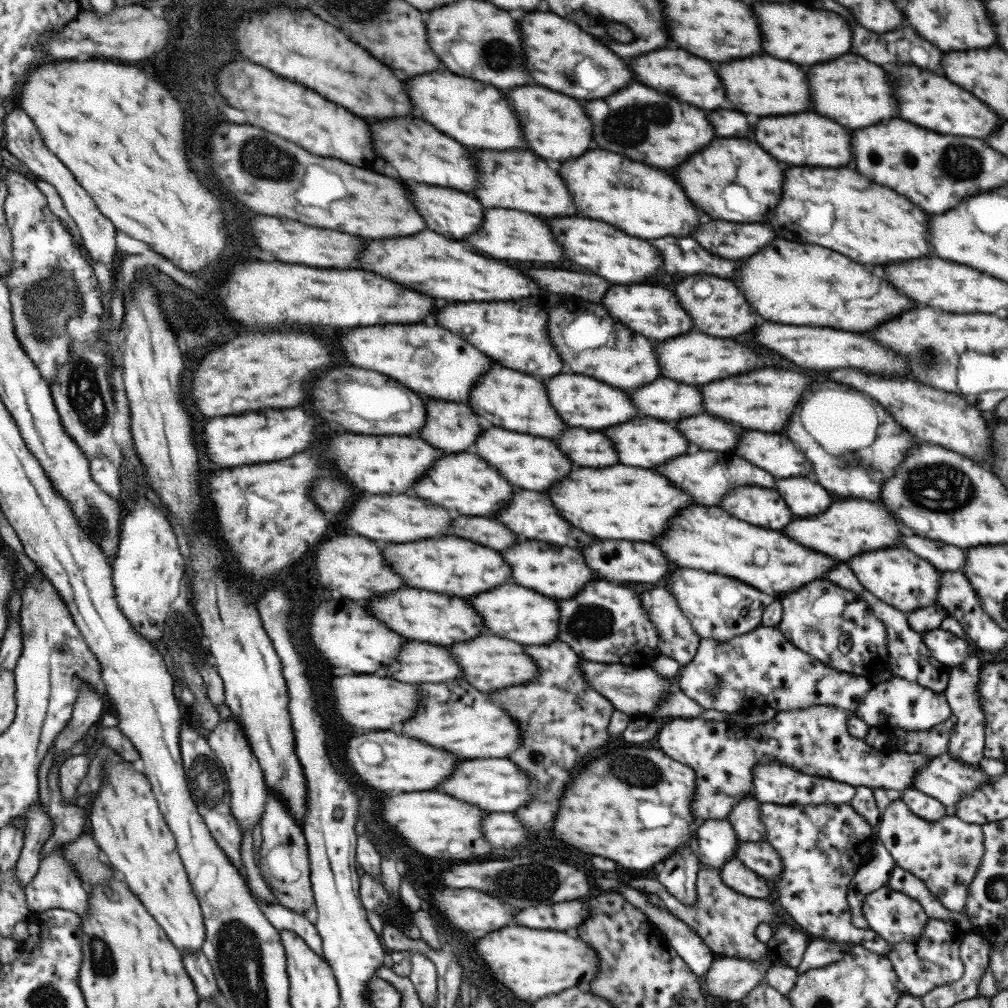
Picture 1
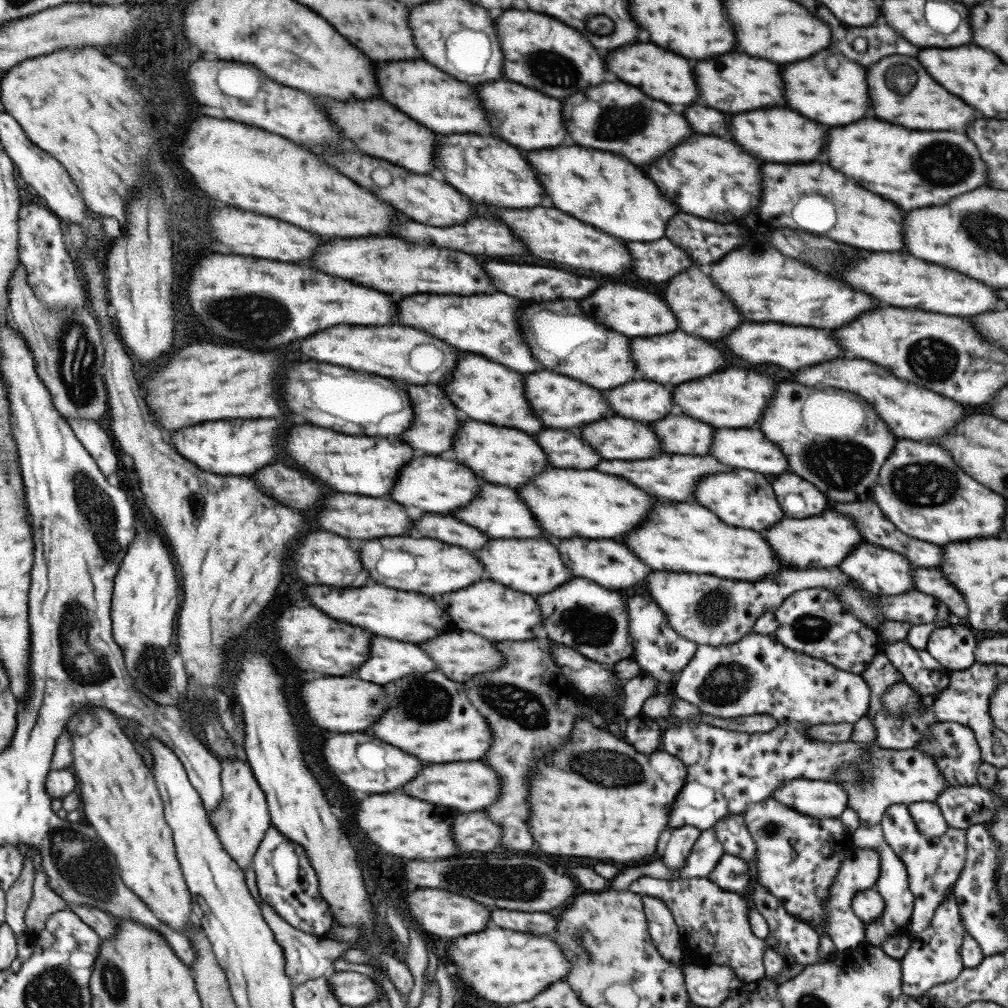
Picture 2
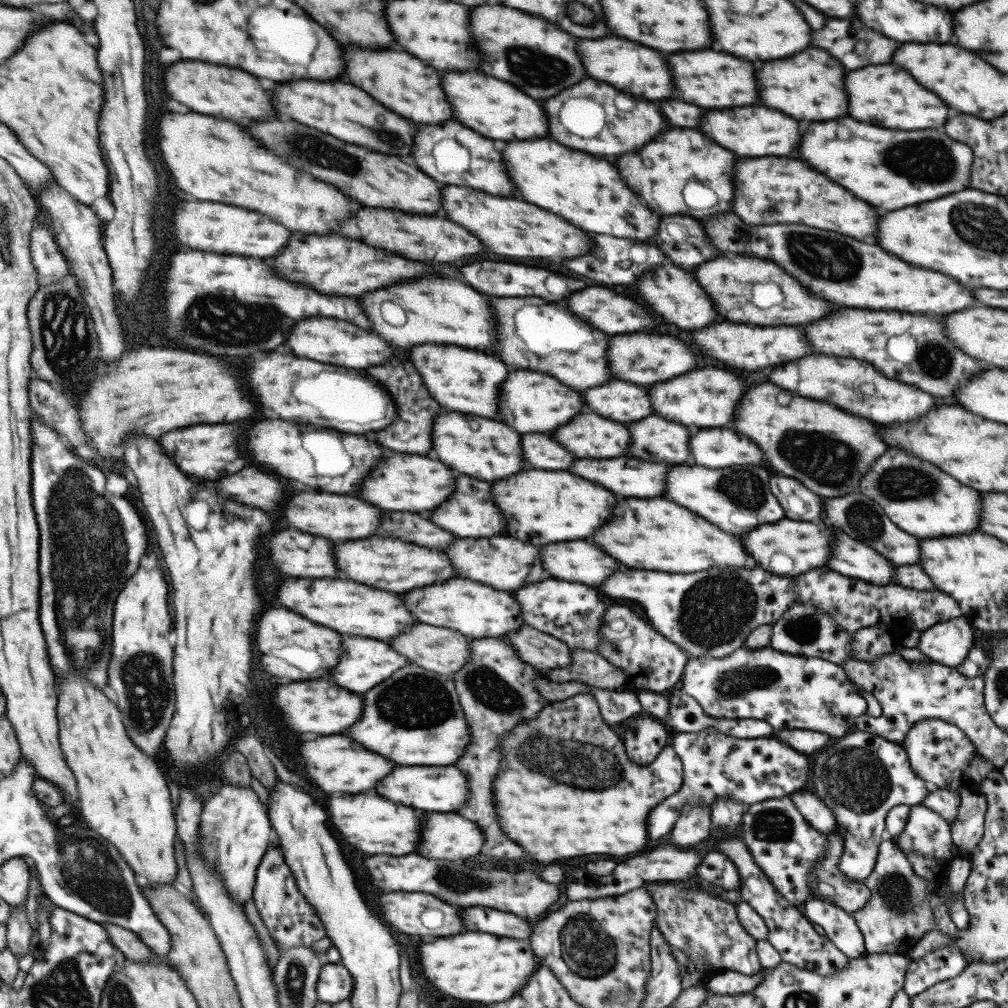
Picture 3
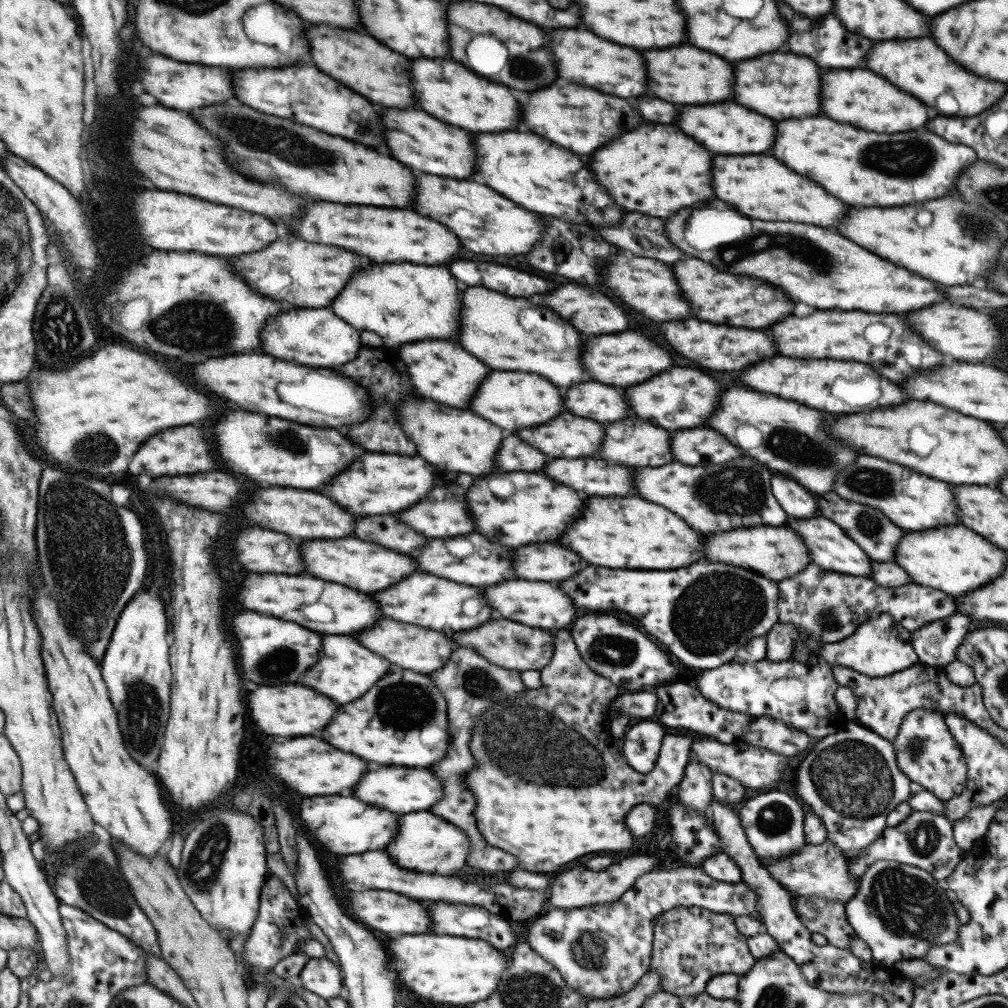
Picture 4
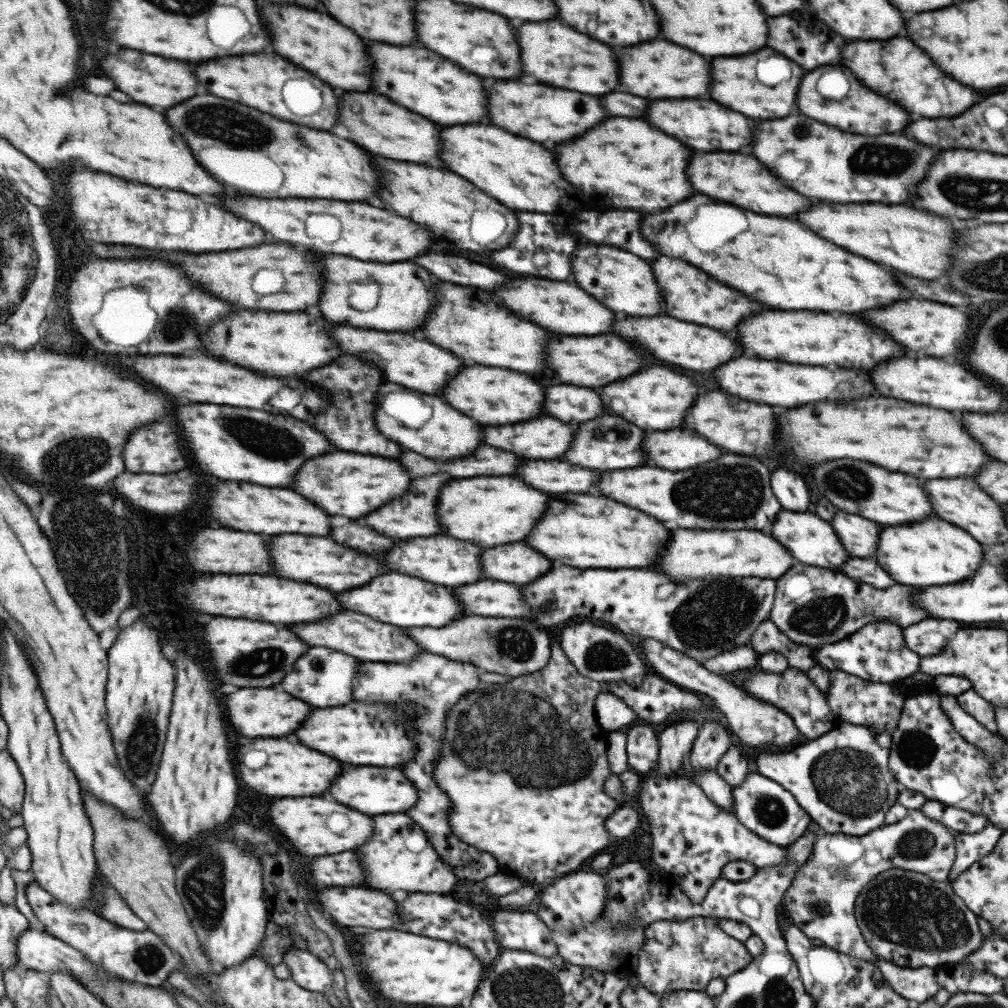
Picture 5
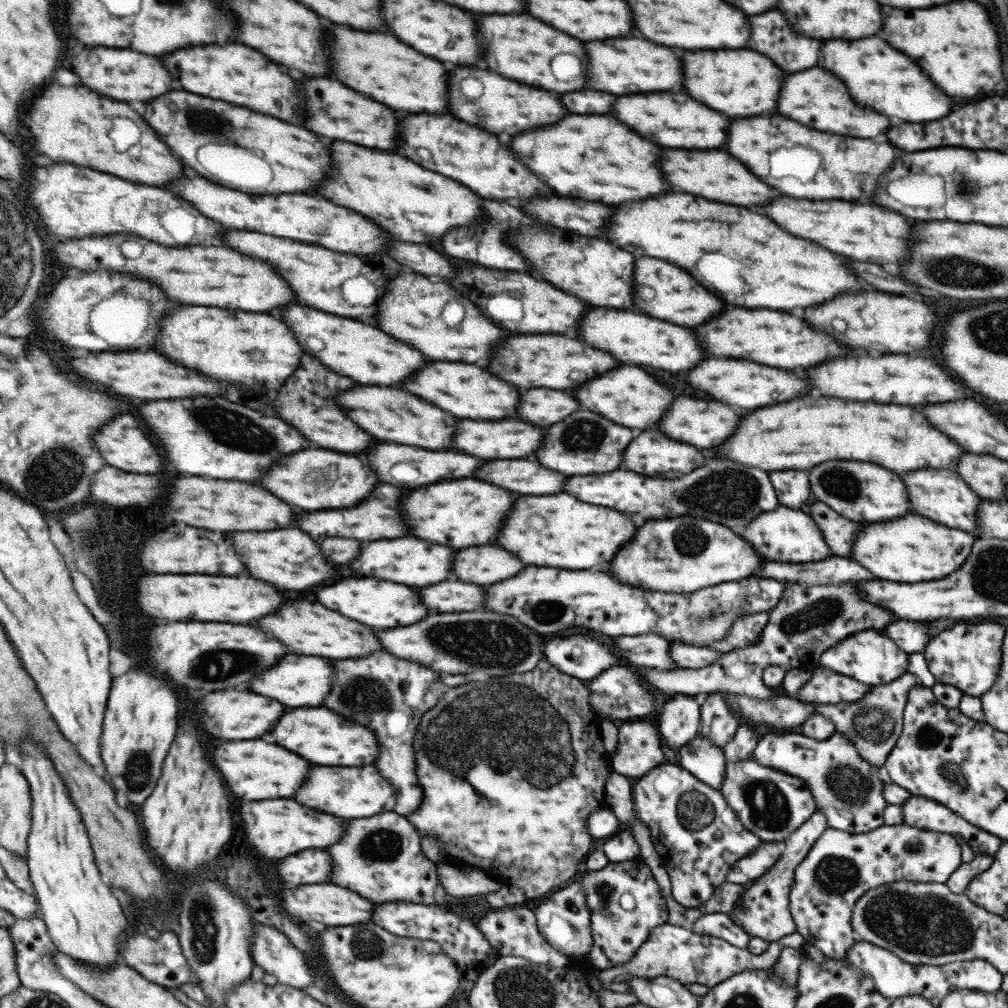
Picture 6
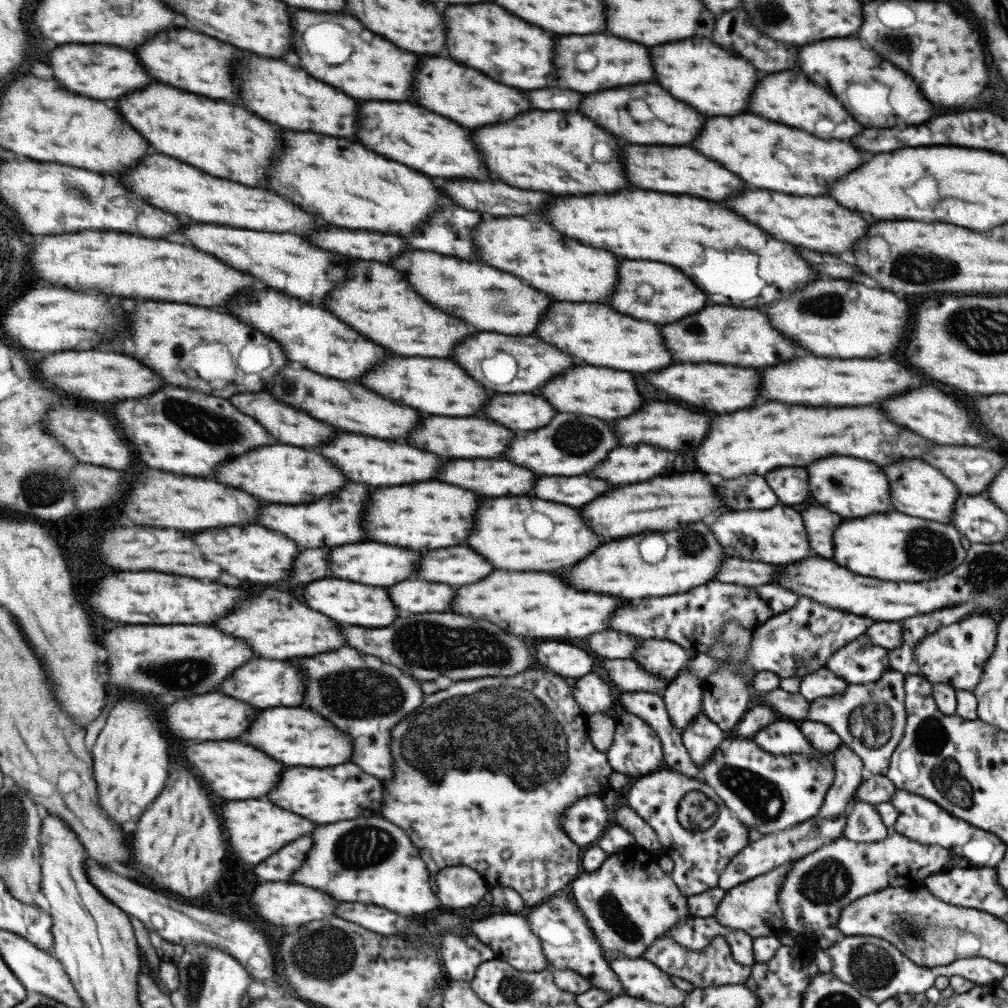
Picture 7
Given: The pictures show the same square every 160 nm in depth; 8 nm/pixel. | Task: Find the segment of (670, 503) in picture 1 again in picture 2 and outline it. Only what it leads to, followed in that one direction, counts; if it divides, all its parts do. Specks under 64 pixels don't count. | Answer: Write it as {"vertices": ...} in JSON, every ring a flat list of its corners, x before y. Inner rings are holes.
{"vertices":[[547,470,517,488,541,530,551,538,615,538,635,528,651,510,653,496,621,478,595,470]]}

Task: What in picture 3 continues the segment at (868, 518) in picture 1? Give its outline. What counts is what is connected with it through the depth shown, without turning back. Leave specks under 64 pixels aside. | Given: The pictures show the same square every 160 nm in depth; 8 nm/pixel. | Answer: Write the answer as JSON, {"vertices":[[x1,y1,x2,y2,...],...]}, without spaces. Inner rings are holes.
{"vertices":[[787,518,775,524,757,526,755,530,747,532,741,538,743,538,743,548,757,562,759,568,771,574,791,577,797,577,798,574,806,573,809,569,826,566,831,546,831,532,823,524,795,522]]}

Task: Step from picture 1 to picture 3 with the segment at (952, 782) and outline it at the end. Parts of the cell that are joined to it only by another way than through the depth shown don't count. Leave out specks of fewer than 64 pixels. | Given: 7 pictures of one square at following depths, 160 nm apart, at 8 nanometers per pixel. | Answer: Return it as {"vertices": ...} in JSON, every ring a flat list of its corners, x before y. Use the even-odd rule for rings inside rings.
{"vertices":[[857,729,834,738,827,746,813,752,809,780,813,784,812,792,834,814,835,831,838,832,839,828,845,830,839,870,846,879,861,882,868,877,875,864,879,843,885,836,887,811,897,805,919,805,932,789,910,769,900,744],[814,897,806,900,800,911,811,924,821,926,831,944,848,959,862,958,867,954,861,931,857,928,852,913]]}

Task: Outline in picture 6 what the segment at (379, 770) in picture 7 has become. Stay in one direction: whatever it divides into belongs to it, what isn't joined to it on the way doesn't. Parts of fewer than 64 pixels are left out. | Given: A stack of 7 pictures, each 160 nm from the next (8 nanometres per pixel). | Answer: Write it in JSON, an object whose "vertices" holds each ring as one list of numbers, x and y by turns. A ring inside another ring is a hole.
{"vertices":[[386,650,365,657,334,659,333,668,333,688,331,696,325,699,325,706,339,710,343,718,359,722,361,726,369,726,379,736,383,754,379,754,379,762,373,762,373,766,379,766,379,770,391,778,391,786,397,788,395,812,413,812,421,802,421,790,413,774,411,744,422,714,439,700,445,690,438,681,442,674,418,662,397,658]]}

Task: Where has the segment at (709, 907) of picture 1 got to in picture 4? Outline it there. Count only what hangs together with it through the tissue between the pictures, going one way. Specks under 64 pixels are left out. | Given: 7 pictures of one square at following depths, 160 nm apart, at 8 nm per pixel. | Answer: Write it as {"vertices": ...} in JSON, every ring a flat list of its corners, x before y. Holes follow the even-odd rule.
{"vertices":[[678,906,662,912,655,921,652,930,652,950,649,971,655,971,661,977,661,989,673,996,691,996,704,991,707,982,719,974,747,973,755,964,747,949,746,936,736,928,731,914,717,914,699,907]]}

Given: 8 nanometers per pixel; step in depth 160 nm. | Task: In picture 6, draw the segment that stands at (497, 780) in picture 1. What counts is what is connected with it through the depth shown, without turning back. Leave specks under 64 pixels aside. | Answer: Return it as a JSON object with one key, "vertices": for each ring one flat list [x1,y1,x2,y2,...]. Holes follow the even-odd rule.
{"vertices":[[317,766,315,774,311,774,311,782,295,794,297,802,307,802,317,810,327,810,327,814,341,816,341,818,367,818,373,814,385,810,393,810,395,804,395,794,393,788,383,782,383,778,375,772,373,766,363,766,363,768,341,768,341,766]]}

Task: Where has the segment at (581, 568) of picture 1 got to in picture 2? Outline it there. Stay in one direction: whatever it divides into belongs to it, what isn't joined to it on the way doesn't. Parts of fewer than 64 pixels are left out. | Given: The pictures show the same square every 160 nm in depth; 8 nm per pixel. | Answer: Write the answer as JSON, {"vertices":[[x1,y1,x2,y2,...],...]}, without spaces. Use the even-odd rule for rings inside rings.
{"vertices":[[489,540,489,544,483,544,483,548,475,550,473,554,483,564,489,580,525,594,551,592,571,578,569,570,557,556,557,550,541,540]]}

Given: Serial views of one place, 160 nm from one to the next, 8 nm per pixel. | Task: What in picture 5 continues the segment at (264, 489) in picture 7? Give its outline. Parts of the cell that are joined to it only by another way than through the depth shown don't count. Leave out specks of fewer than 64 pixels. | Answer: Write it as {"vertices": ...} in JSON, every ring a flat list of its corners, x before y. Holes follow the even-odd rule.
{"vertices":[[335,452,323,454,323,458,311,458,311,462,307,462,303,470,299,470,299,478,295,478,293,490,299,490,299,494,307,494,311,502,319,502,319,506,323,506,323,510,327,510,329,514,359,518,395,498,393,494,401,494,407,486,407,472,401,470,399,464,393,460,353,452]]}

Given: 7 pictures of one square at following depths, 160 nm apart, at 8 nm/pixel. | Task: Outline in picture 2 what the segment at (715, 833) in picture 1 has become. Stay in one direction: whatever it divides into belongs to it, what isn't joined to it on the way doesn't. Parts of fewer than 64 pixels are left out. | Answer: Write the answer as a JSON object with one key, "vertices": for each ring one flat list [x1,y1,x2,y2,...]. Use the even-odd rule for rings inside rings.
{"vertices":[[710,828,700,831,685,859,687,864,678,870,678,876,681,878,707,876,715,868,717,860,722,857,723,853,722,846]]}

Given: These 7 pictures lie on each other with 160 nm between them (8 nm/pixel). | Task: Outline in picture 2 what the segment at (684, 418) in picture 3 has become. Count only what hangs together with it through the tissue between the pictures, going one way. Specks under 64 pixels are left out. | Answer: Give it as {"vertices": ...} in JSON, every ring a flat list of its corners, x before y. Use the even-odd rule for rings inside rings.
{"vertices":[[729,368,723,372,709,374,707,378,699,378,695,382,677,384,671,394,675,406,683,414,699,422,705,422,713,428,749,428,755,426,765,408,765,402,773,396,773,386,775,384,771,378,765,378,755,372]]}

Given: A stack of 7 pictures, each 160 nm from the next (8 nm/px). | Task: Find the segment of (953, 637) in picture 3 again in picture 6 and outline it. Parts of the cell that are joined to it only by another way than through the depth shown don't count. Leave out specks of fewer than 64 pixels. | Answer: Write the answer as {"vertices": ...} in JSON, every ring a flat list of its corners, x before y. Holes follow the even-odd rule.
{"vertices":[[899,620,890,622,882,629,887,638,903,652,923,652,924,646,933,638,928,634,925,621]]}

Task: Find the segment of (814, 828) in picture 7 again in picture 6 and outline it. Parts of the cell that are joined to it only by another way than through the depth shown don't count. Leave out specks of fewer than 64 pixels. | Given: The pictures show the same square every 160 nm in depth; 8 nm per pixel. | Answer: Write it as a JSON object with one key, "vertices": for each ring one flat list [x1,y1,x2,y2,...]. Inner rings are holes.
{"vertices":[[761,841,745,858,736,860,726,872,724,880,746,885,761,876,780,857,781,842]]}

